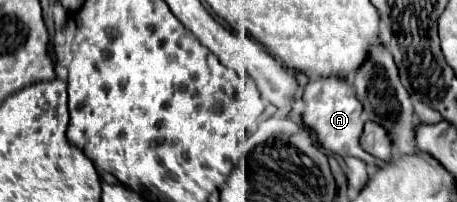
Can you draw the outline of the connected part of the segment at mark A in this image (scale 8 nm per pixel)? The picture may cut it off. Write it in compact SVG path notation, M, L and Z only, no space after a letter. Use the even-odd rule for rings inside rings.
M338 78L310 80L308 86L306 86L306 92L304 92L304 104L310 104L304 110L304 122L314 130L318 142L328 152L332 152L332 154L336 154L340 158L354 156L354 158L364 160L366 164L378 166L378 160L374 156L366 154L360 148L360 144L358 144L362 128L364 128L364 122L362 122L362 104L356 100L356 92L348 86L348 82L338 80ZM310 88L318 88L318 92L310 90Z

